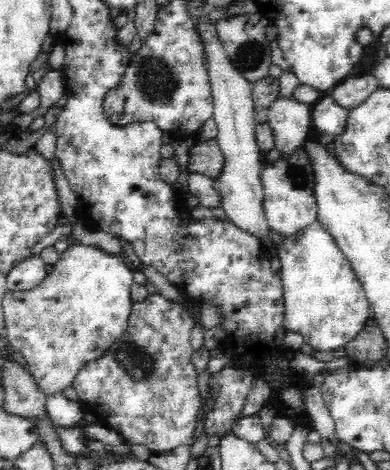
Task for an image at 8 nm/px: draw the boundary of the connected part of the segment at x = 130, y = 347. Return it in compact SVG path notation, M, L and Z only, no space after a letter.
M158 293L149 294L144 301L132 304L127 328L121 335L120 339L114 342L110 349L108 349L101 358L96 358L94 361L89 361L87 364L84 364L77 373L71 386L76 390L78 398L84 397L84 399L94 401L94 399L98 397L98 401L104 401L104 407L102 407L100 411L104 411L106 407L112 407L112 409L114 409L114 415L110 415L110 419L108 419L110 425L107 427L118 431L118 434L124 438L124 443L128 445L143 445L148 448L151 453L155 454L165 454L166 452L172 451L172 449L176 449L176 447L181 447L182 445L192 446L195 443L194 429L198 429L196 416L198 415L198 409L200 409L200 393L198 392L198 384L196 380L198 374L194 371L194 365L190 360L193 353L192 346L190 346L190 332L194 325L195 323L190 317L190 314L188 314L188 310L181 304L165 299Z

